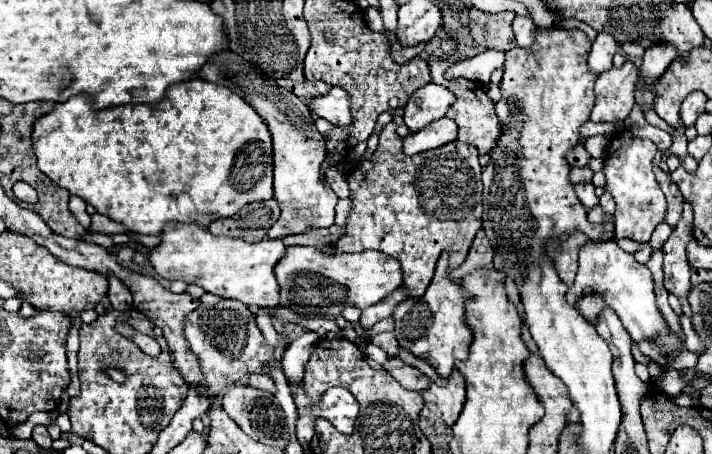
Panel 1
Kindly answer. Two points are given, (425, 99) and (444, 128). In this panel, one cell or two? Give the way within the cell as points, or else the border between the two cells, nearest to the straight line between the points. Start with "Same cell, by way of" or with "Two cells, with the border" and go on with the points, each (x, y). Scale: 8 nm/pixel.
Two cells, with the border (411, 133), (416, 133), (418, 130), (428, 126), (428, 124), (438, 121), (447, 115)

